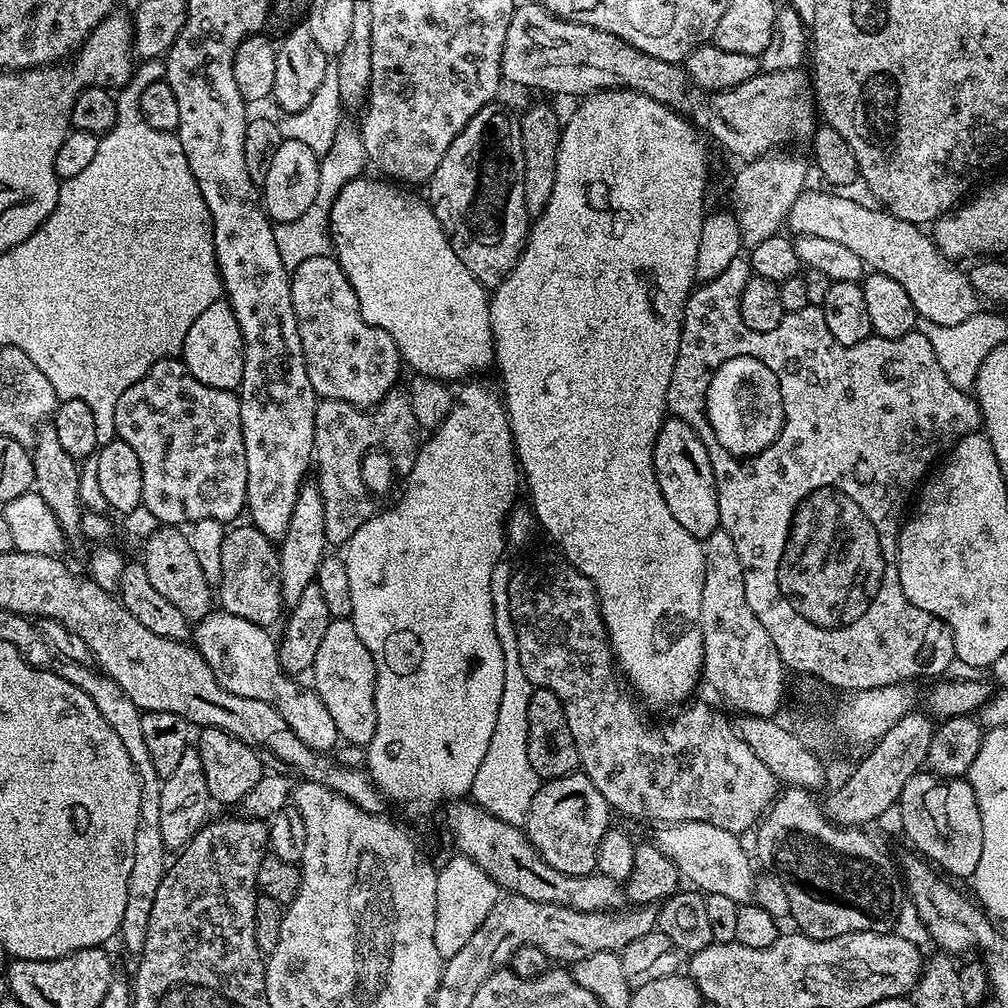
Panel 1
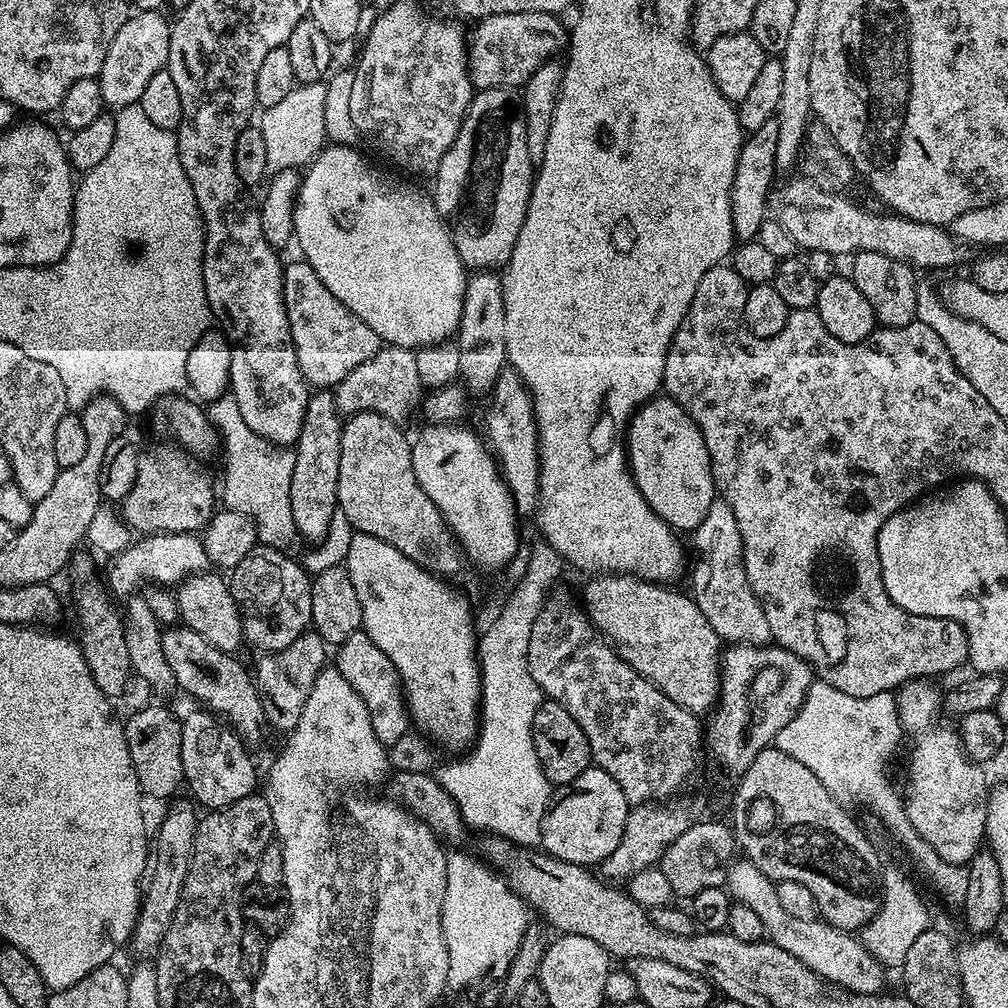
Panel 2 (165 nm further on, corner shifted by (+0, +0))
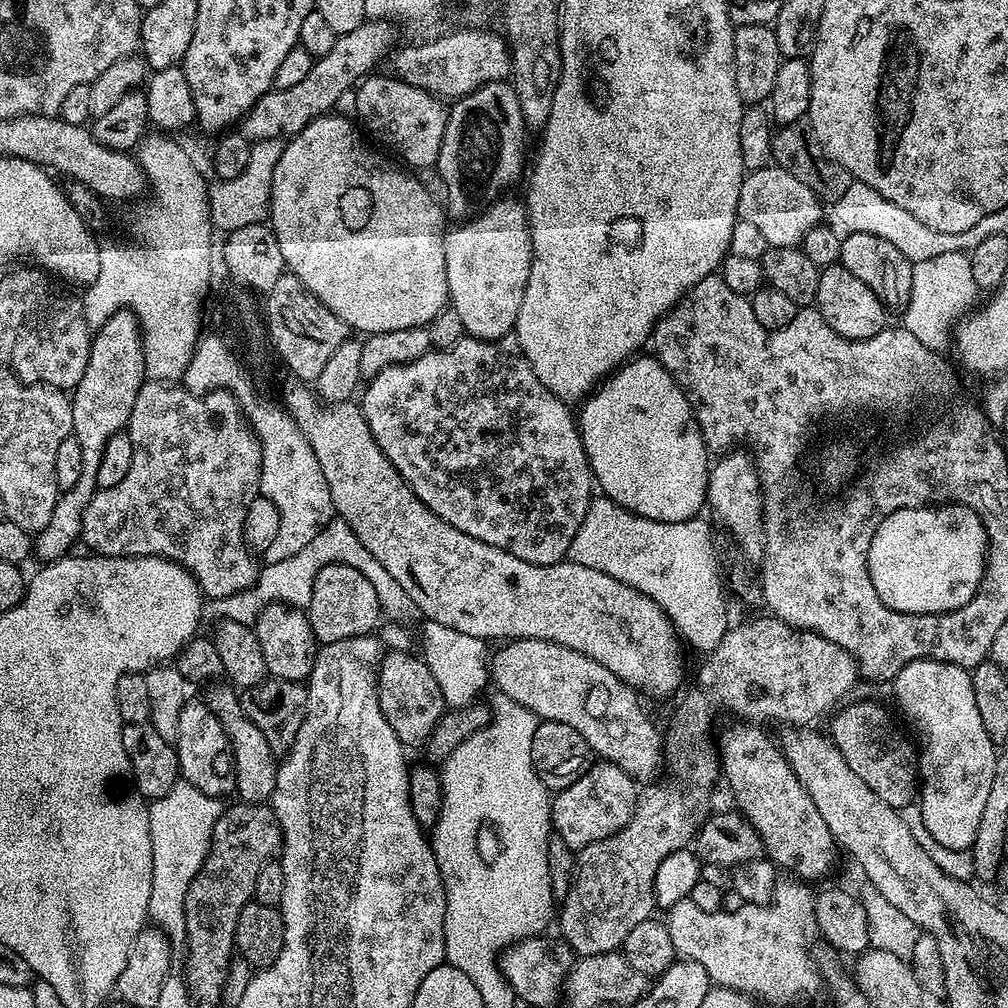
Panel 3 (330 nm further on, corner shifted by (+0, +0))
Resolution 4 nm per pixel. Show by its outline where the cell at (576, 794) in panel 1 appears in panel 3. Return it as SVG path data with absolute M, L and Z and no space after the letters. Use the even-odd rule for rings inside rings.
M607 762L593 763L581 774L578 782L551 797L555 835L573 850L610 838L628 825L636 809L637 799L638 785L630 774L626 774L626 770Z

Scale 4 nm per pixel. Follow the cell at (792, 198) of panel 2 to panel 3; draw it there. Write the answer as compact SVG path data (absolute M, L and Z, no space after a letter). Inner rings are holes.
M775 164L745 175L738 196L737 219L752 223L769 247L797 247L810 229L822 221L823 203L808 186Z

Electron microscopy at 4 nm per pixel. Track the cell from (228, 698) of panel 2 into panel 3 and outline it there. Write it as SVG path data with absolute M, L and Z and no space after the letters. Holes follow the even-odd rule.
M224 682L213 683L211 685L213 688L208 693L203 693L202 699L210 706L218 722L222 722L222 730L226 730L226 738L232 747L236 763L235 795L245 804L263 804L271 801L274 794L278 757L270 750L270 742L266 742L262 730L258 730L258 726L250 722L246 710L240 704L239 695L227 683L224 683L225 685L222 683Z

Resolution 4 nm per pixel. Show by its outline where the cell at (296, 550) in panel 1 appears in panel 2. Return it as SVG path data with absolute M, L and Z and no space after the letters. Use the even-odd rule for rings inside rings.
M328 390L313 391L306 402L306 418L302 418L302 430L294 445L296 457L290 481L290 511L300 540L318 542L326 538L330 518L338 507L338 458L342 454L343 429L335 395Z

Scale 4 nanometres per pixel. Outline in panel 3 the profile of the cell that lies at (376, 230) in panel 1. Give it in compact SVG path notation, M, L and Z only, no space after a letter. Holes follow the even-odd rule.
M325 114L316 120L311 120L297 136L291 137L285 143L282 158L278 158L278 166L274 166L270 223L278 238L278 246L282 246L285 269L291 275L297 276L302 282L302 286L306 286L306 290L310 290L310 294L317 296L343 324L348 325L349 329L356 331L357 328L358 331L364 332L363 334L371 334L390 330L423 328L449 303L448 283L446 282L446 250L444 249L445 209L442 207L441 201L439 204L424 189L422 181L412 177L415 175L411 171L405 170L403 167L395 168L390 161L383 160L375 152L377 149L365 139L361 129L351 119L348 121L346 117L336 115Z

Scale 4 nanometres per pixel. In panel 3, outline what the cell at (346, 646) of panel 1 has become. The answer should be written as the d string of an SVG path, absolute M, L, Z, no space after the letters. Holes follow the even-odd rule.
M388 650L383 653L376 673L376 689L386 722L390 722L394 734L398 734L406 746L423 745L446 712L446 692L442 682L434 678L427 662L411 651Z

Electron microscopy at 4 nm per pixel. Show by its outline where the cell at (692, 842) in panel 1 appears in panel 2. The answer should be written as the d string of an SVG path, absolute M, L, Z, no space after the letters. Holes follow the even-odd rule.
M747 858L733 859L728 866L726 888L733 901L752 907L762 918L764 935L774 946L782 946L786 954L794 954L802 966L814 970L820 979L846 992L880 994L885 991L886 968L875 960L866 946L853 933L844 932L819 918L796 918L778 902L776 884L754 862Z

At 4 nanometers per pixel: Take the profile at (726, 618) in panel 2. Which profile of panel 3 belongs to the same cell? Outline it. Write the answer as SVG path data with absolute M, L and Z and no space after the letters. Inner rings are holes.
M732 450L721 455L720 460L711 465L708 474L707 507L732 531L732 536L749 561L761 561L766 552L764 538L764 505L766 503L760 471L756 469L755 459L747 451Z

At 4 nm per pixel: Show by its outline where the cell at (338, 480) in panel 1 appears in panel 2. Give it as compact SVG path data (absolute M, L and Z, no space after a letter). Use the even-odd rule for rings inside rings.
M381 347L374 358L362 362L362 366L354 366L346 378L334 385L336 409L341 417L347 418L359 412L373 412L382 414L386 418L397 422L417 411L422 400L422 389L418 378L418 362L415 351L411 348Z

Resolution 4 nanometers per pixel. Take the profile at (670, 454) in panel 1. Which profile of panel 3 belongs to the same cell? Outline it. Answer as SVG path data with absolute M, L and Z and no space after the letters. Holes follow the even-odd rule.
M648 354L637 355L626 364L620 365L611 376L607 377L579 405L578 411L578 427L580 429L580 437L582 438L582 446L586 450L586 458L588 465L592 468L592 475L595 483L598 485L599 491L603 495L612 499L614 504L618 504L625 508L626 511L640 515L642 518L654 519L658 522L674 523L686 522L688 519L694 519L701 515L700 507L705 507L708 498L708 474L710 471L710 449L704 443L704 435L700 433L700 427L696 421L696 413L692 410L692 403L686 398L686 394L678 386L678 382L670 374L670 370L666 370L666 366L662 366L662 362L657 360L655 355Z

